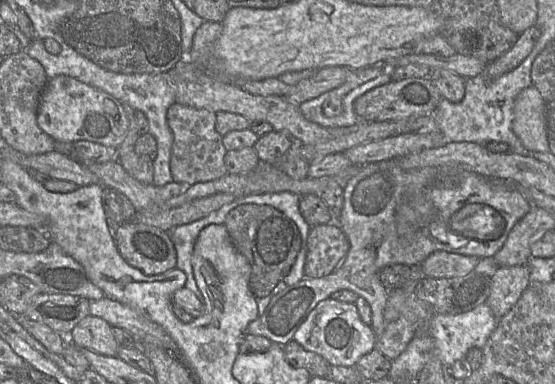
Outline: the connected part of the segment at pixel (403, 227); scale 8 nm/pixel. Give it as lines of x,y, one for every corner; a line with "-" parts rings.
386,160
376,163
364,165
359,168
354,176
352,176
343,187
344,204
337,220
337,224
343,230
348,238
350,248
344,261
331,274
321,278
304,277
301,281
292,286
287,286
282,292
274,296
266,308
265,312
257,319
252,321
246,328
246,334
259,335
268,338
273,344
281,346
286,345
293,340
295,332
305,322
313,309
323,300
331,298
332,294
340,290
349,290
356,293
359,297
364,298
369,304
373,304
373,299
376,295
388,293
380,281
379,272
389,266
396,264
404,265
421,265
421,263
435,251
446,251
450,253
457,253
466,256
476,256
479,258
492,257
503,247
507,237
514,226
524,218
533,206
525,195
518,189
518,187
511,181
503,179
488,178
483,175
469,172
457,166
436,166
424,167
420,169
404,170
395,160

